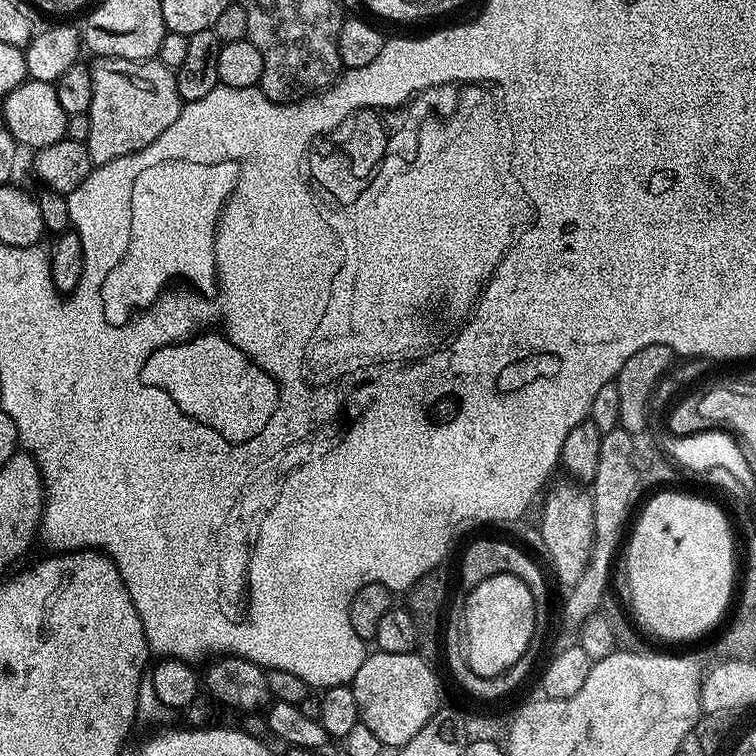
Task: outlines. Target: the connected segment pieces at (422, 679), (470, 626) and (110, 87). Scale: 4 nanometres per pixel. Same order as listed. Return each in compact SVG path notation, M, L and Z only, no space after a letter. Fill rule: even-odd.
M379 650L365 655L358 674L353 678L351 688L354 690L354 698L358 698L358 710L363 724L374 730L375 736L380 739L381 745L396 750L400 745L410 741L414 734L426 725L428 719L437 712L436 703L436 676L432 673L433 665L415 651L406 653L386 653Z
M498 574L494 578L486 578L486 582L471 589L467 595L462 632L466 637L470 669L480 676L502 675L522 658L522 654L526 654L532 637L538 632L535 600L530 594L530 586L526 586L522 578L514 578L514 574Z
M96 58L90 64L94 96L90 98L90 138L86 142L93 165L114 162L114 158L141 152L150 142L154 142L178 118L182 101L176 89L175 75L159 62L143 60L114 60Z

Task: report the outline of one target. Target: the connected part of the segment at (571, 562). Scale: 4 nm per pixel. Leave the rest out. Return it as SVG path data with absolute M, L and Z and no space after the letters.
M557 479L543 497L544 509L540 512L540 540L552 559L552 568L565 586L573 586L582 578L594 542L594 506L591 491L575 479Z

